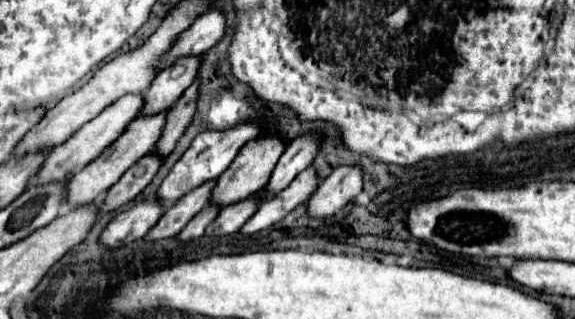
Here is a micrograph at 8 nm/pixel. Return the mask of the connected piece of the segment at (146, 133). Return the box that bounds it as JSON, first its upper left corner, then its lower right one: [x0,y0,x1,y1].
[66,110,168,204]

